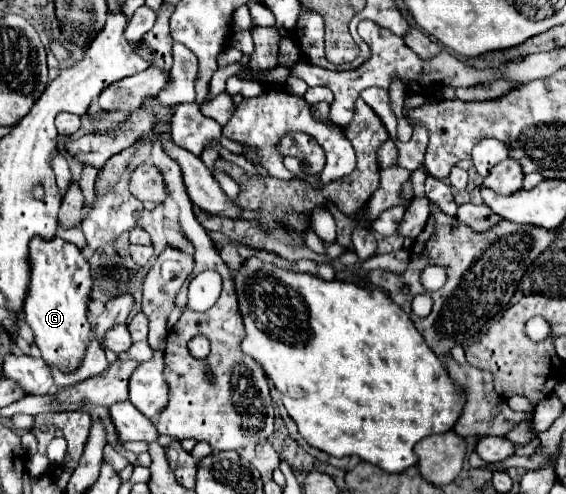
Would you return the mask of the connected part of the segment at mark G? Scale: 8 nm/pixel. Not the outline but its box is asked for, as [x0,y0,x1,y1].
[23,238,93,372]

